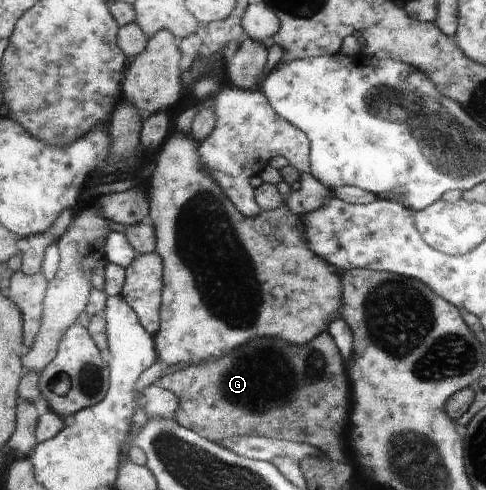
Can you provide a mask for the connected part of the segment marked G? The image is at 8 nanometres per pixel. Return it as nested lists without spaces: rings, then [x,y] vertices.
[[[321,332],[321,336],[311,342],[305,346],[289,346],[283,340],[255,338],[249,344],[227,352],[223,358],[192,363],[186,368],[166,374],[157,383],[180,397],[175,421],[207,440],[216,442],[225,436],[247,435],[307,442],[325,452],[335,462],[347,462],[345,436],[349,430],[349,378],[340,350],[336,342],[333,344],[328,332]]]

